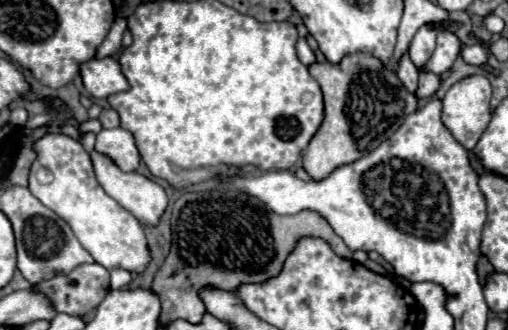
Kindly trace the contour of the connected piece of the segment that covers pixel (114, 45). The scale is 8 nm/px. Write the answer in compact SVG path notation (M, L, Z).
M116 19L114 21L114 25L112 25L112 29L110 29L110 33L108 33L108 37L104 39L104 43L100 45L100 49L98 49L98 53L96 53L96 57L110 57L110 55L114 55L114 53L118 53L120 51L120 47L122 47L122 35L124 35L124 31L127 29L127 19Z

